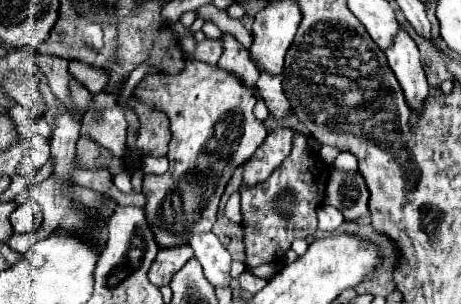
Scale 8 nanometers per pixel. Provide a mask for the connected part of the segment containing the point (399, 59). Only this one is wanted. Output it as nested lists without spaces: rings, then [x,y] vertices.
[[[399,28],[395,46],[391,46],[391,50],[387,50],[385,56],[387,56],[387,62],[389,62],[395,78],[401,84],[407,104],[411,106],[411,110],[415,114],[421,114],[423,102],[429,92],[429,84],[425,78],[425,70],[421,66],[421,56],[419,56],[417,44],[405,32],[405,28]]]

